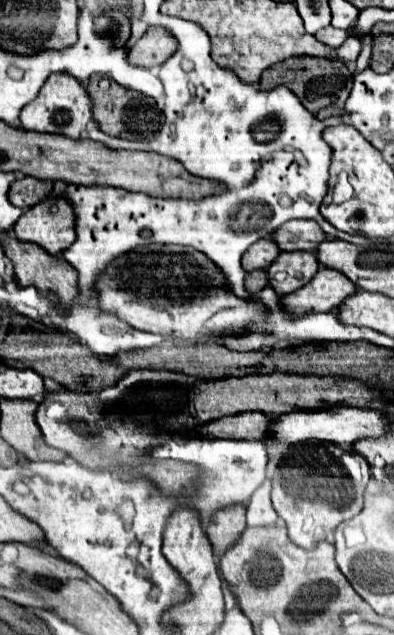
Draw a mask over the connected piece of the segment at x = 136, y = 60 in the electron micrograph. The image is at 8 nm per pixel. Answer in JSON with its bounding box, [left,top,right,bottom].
[129,28,177,68]

